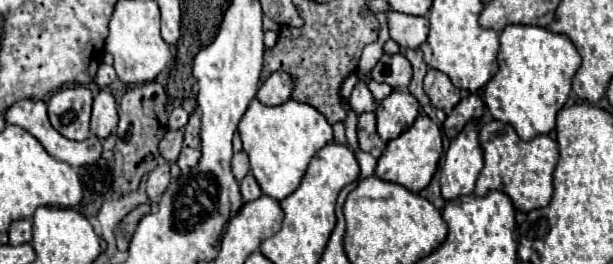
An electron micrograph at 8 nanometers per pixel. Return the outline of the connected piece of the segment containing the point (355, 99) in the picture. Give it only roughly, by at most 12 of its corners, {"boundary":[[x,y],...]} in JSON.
{"boundary":[[365,83],[353,89],[349,105],[357,115],[375,111],[377,101]]}

